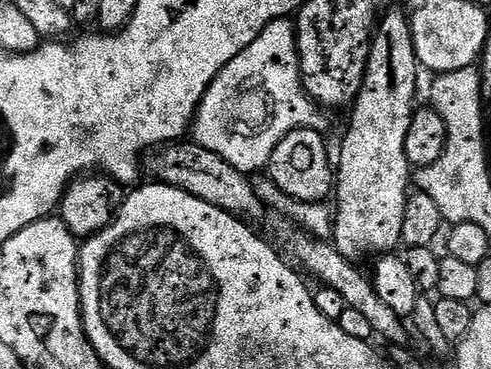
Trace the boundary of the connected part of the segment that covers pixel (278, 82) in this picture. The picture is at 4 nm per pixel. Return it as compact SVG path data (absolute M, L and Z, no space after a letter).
M281 18L268 24L212 80L195 113L192 138L199 146L208 148L208 152L216 152L216 156L228 160L241 174L253 176L257 170L265 171L269 167L276 144L288 132L326 132L330 126L326 117L327 111L307 96L302 87L295 23L290 18Z

